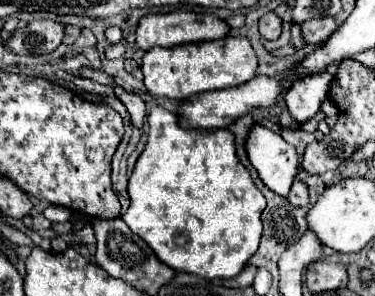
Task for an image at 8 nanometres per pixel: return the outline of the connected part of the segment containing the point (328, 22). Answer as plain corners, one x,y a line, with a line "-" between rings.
321,17
321,19
313,19
313,21
305,21
301,25
301,37
305,43
311,45
321,45
325,43
325,39
329,39
329,35
335,31
337,23
333,17

